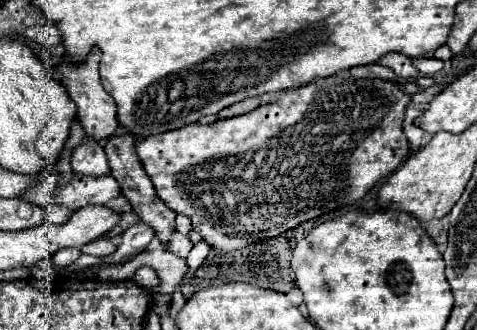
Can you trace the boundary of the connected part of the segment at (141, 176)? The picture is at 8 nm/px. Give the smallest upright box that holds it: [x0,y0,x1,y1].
[105,133,175,243]

